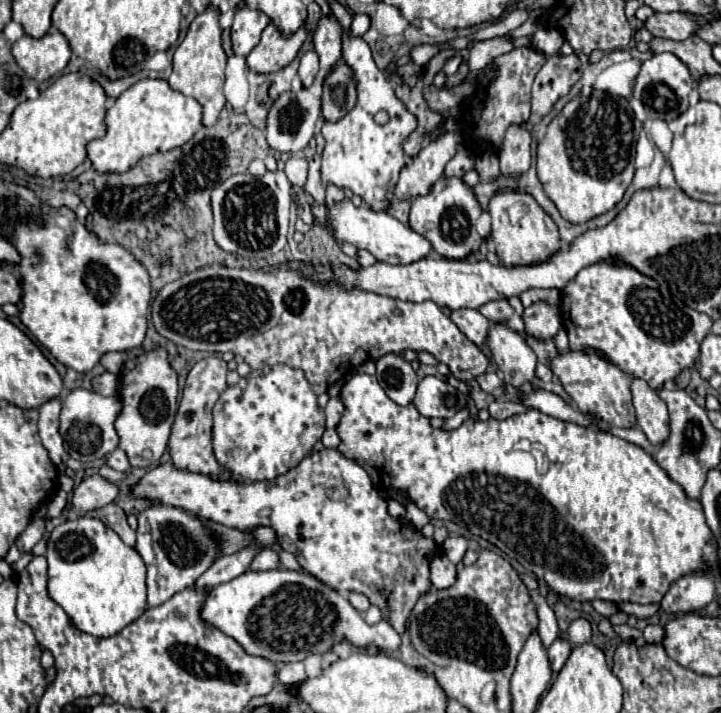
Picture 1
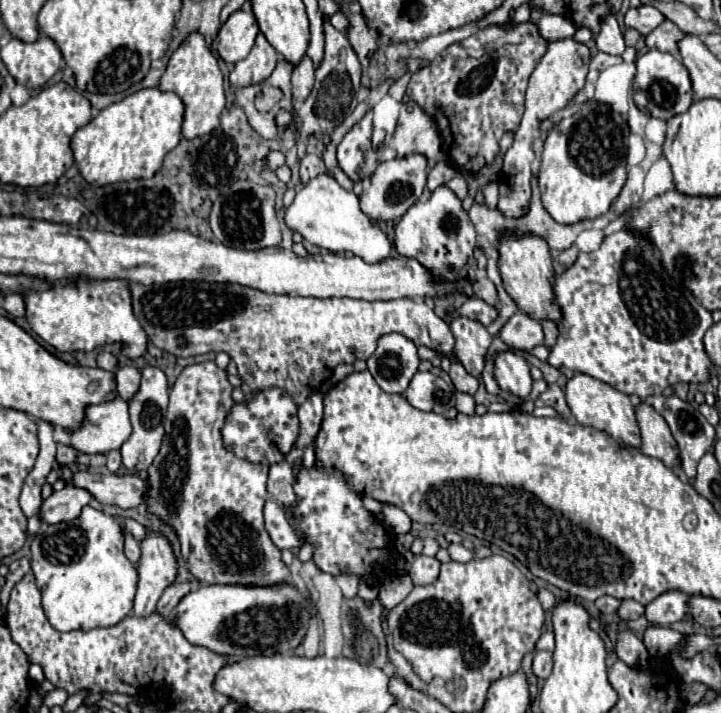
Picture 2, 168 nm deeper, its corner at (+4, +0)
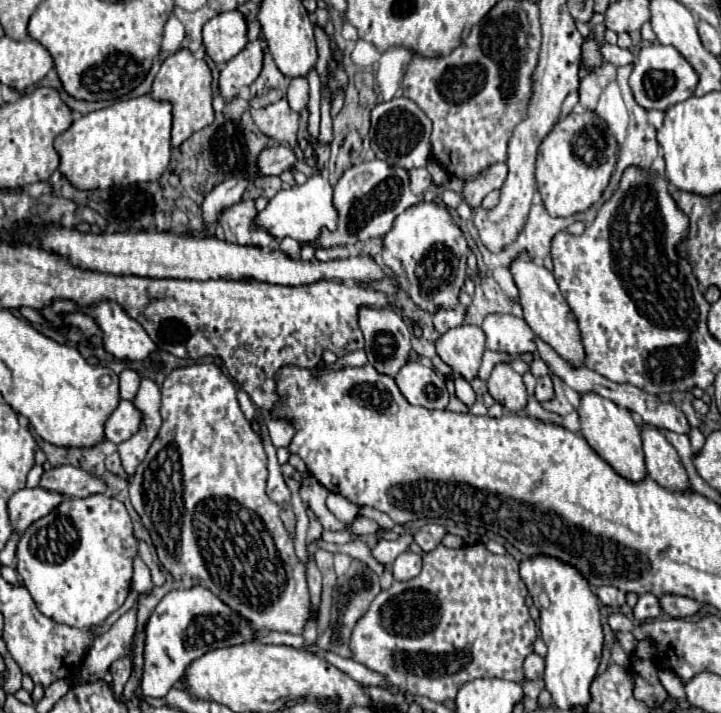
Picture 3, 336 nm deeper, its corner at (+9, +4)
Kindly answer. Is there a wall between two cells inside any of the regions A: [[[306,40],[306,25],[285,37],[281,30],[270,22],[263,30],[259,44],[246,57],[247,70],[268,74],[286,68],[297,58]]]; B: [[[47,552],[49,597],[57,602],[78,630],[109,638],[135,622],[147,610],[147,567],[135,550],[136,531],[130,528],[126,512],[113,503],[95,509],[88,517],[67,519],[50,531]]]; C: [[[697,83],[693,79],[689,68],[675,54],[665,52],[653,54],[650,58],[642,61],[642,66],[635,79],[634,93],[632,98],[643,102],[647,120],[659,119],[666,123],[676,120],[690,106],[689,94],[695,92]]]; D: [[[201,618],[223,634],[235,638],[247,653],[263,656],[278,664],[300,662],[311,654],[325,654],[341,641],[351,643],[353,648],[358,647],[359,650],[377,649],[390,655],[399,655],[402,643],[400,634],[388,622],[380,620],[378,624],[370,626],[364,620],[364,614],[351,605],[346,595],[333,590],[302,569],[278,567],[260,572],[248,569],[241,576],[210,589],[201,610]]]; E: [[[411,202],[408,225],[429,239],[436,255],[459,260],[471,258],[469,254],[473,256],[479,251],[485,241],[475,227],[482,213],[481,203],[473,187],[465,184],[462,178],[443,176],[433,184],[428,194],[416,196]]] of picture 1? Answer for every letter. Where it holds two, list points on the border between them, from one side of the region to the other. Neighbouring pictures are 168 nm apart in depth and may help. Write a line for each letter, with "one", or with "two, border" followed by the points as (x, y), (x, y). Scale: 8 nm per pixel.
A: one
B: two, border (92, 513), (127, 544), (133, 547)
C: one
D: one
E: one

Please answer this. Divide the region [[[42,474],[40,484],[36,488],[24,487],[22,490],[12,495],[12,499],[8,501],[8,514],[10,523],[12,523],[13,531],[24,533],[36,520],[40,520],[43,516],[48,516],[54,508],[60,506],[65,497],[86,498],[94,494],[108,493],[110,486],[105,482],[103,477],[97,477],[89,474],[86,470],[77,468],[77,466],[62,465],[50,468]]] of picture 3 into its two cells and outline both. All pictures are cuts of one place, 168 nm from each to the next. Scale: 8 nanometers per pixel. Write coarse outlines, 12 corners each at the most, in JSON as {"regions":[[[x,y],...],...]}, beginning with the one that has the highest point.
{"regions":[[[77,466],[43,473],[40,487],[86,498],[110,490],[103,477]],[[40,485],[17,490],[8,501],[13,531],[60,506],[63,494]]]}

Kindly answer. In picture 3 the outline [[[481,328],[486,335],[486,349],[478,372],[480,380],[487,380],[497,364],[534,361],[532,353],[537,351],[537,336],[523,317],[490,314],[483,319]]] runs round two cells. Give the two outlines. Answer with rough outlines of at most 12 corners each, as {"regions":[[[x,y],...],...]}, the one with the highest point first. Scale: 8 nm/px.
{"regions":[[[490,314],[481,328],[486,349],[512,355],[537,351],[523,317]],[[485,349],[478,372],[480,380],[487,380],[497,364],[532,362],[532,353],[512,355]]]}

